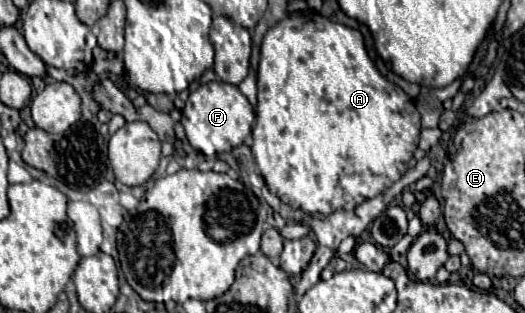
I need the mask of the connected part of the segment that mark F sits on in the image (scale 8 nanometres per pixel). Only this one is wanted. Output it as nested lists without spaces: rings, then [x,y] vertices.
[[[216,79],[200,85],[196,91],[190,93],[182,109],[180,121],[184,125],[186,139],[192,145],[192,149],[204,153],[206,157],[214,157],[222,151],[232,151],[250,135],[254,123],[254,109],[236,85],[222,83]]]

